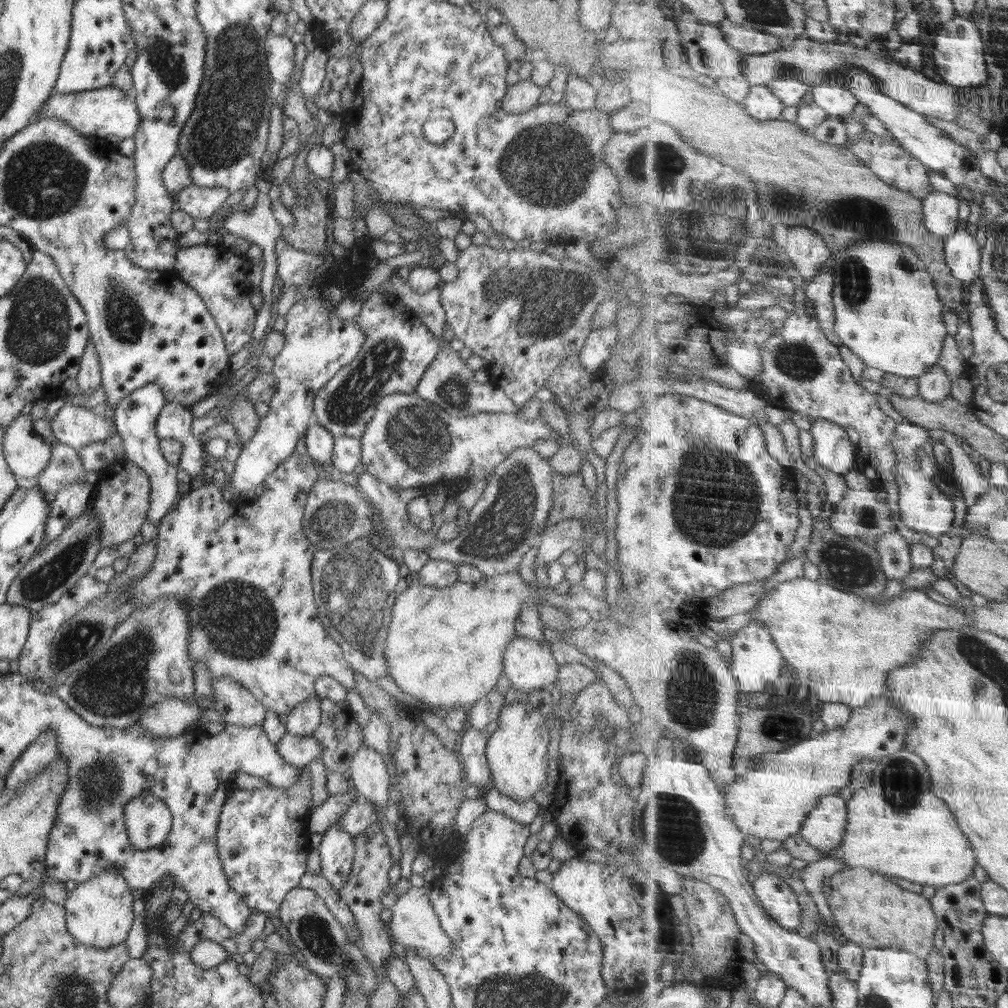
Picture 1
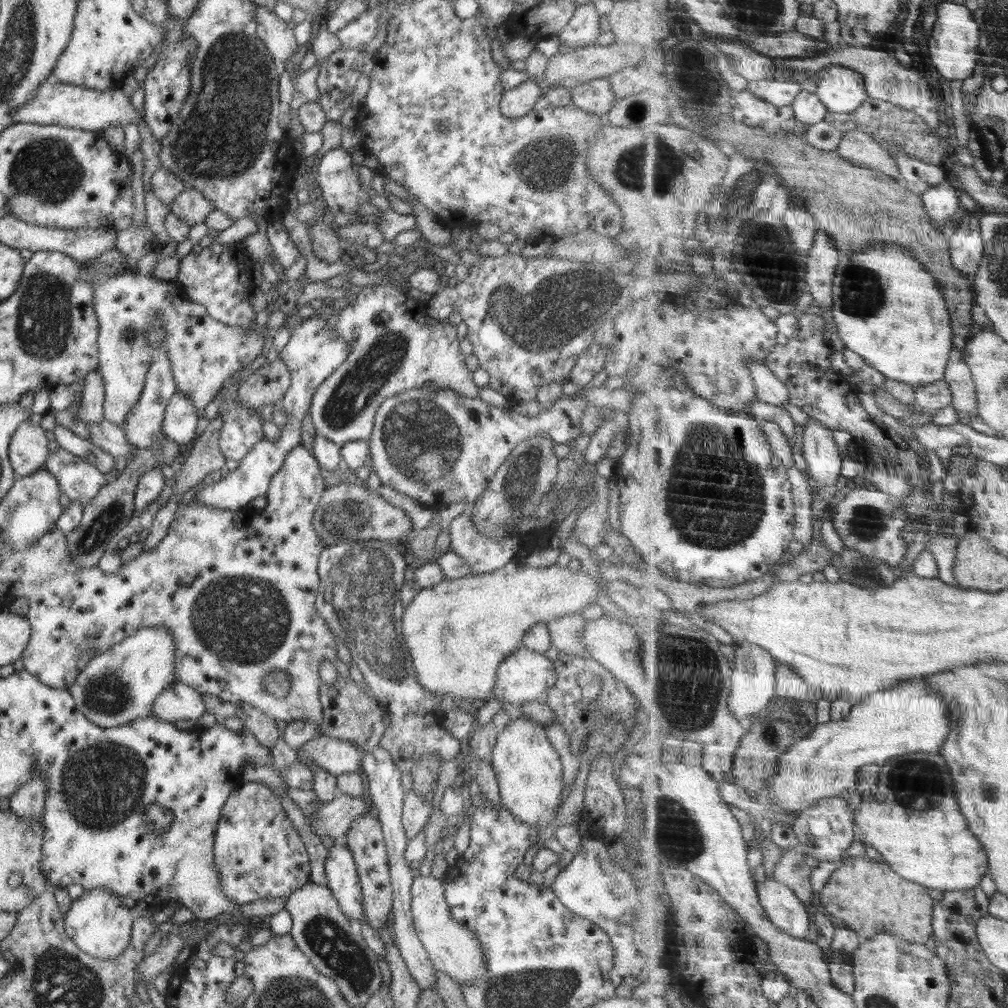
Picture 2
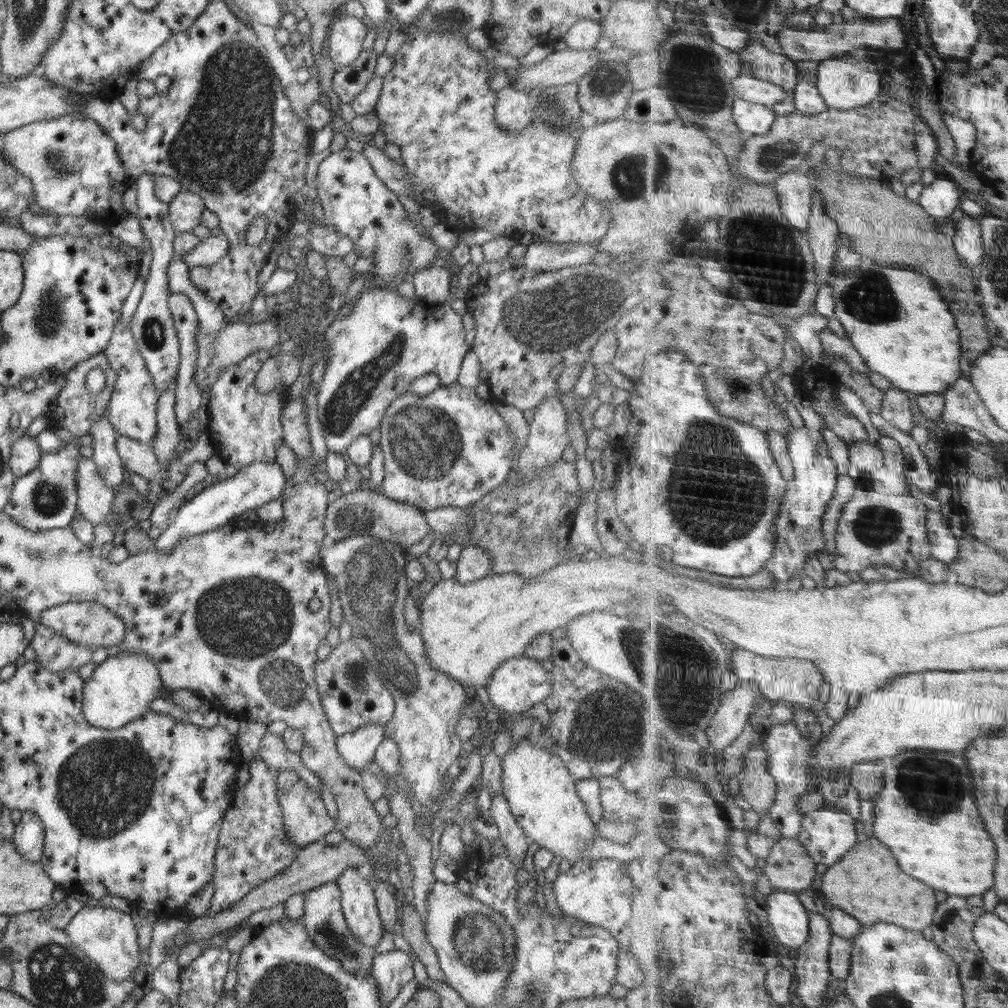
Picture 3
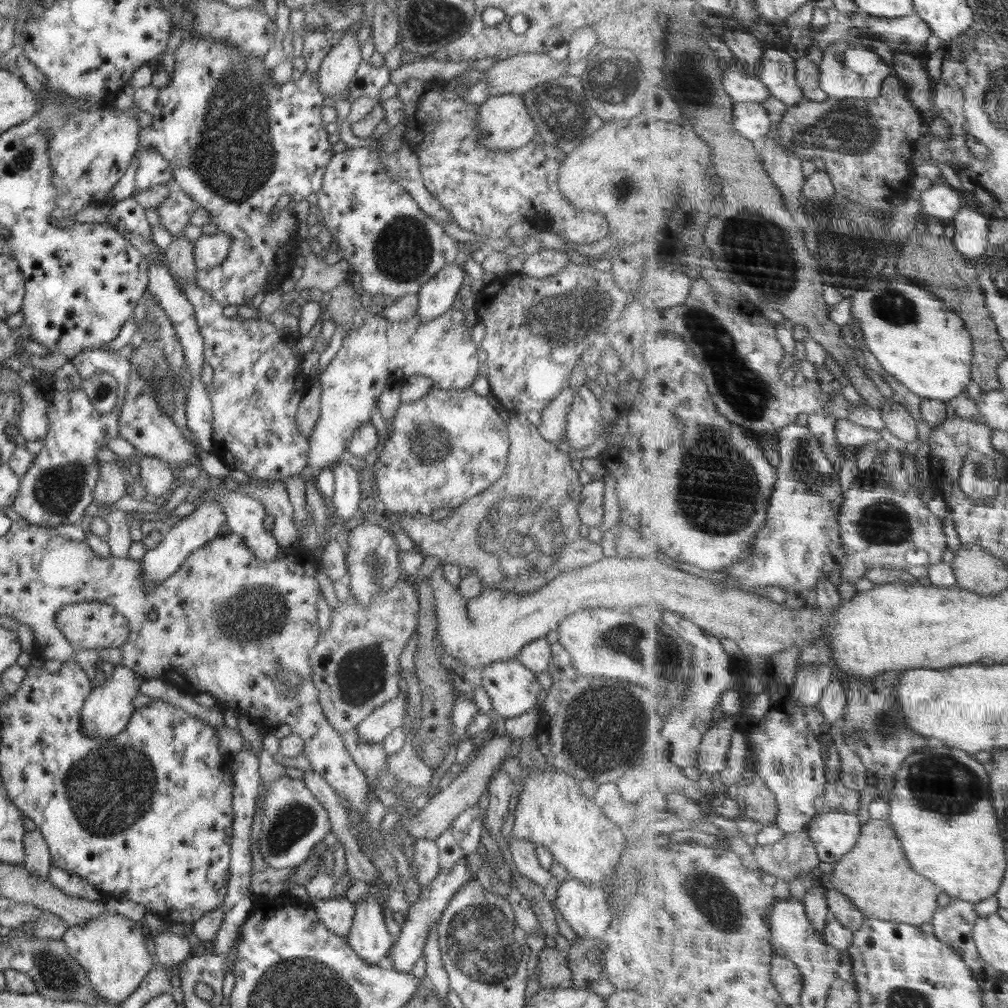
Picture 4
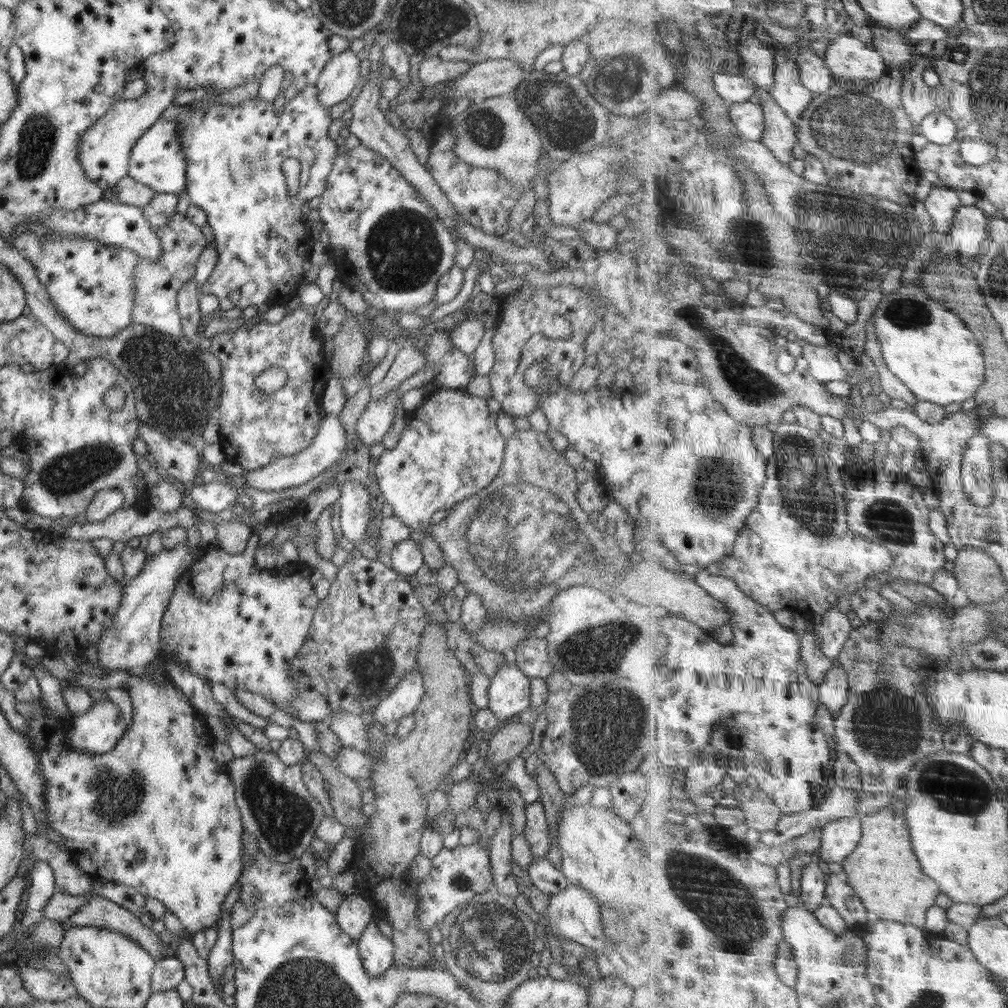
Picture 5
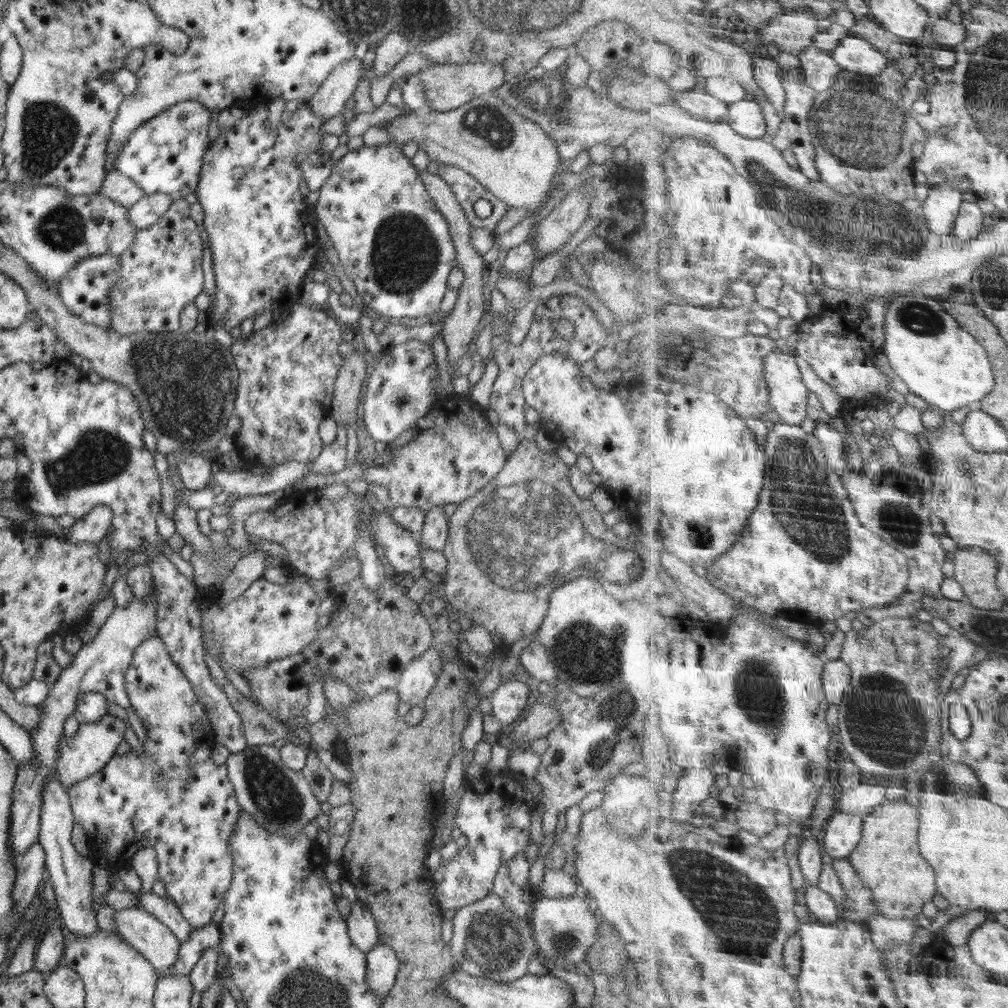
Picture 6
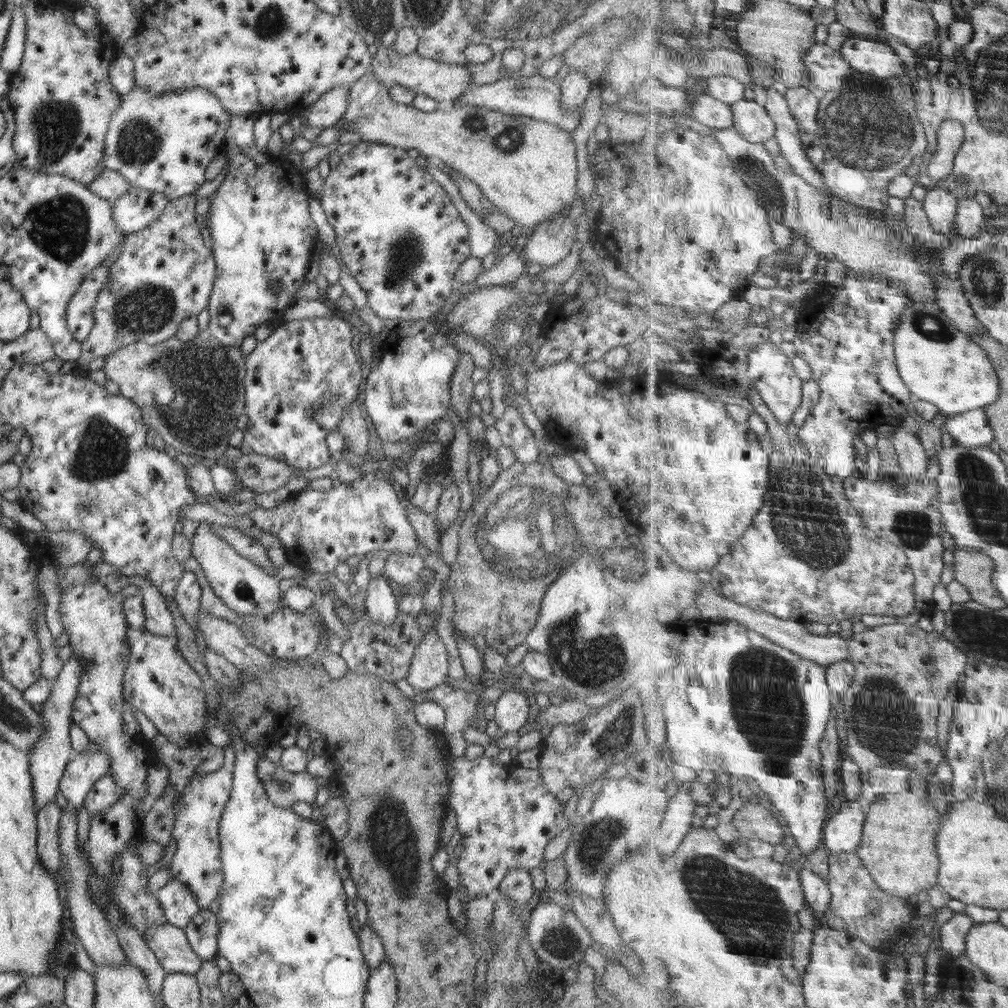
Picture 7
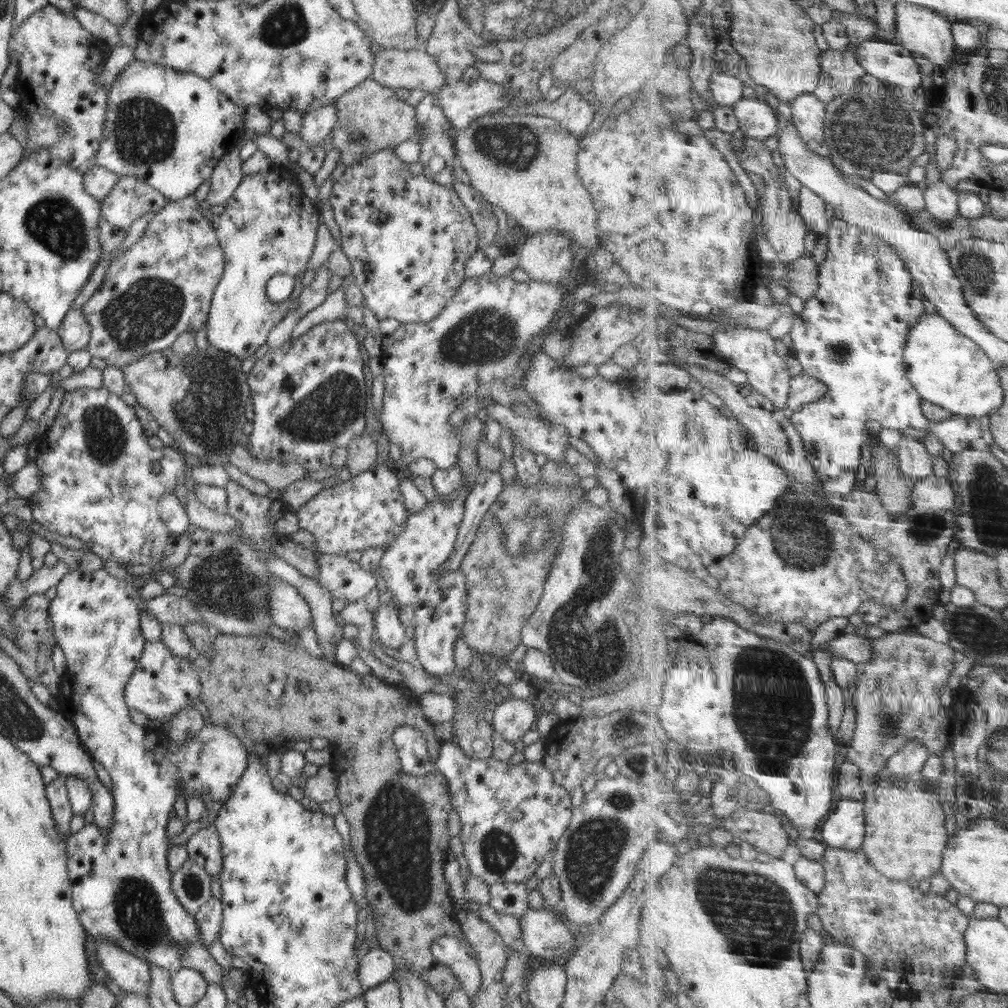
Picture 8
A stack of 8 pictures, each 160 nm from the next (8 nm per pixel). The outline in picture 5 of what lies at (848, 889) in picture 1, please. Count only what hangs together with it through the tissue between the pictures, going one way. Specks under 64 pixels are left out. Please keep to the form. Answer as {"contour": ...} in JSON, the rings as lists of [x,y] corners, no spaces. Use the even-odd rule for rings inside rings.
{"contour":[[[891,806],[863,818],[863,839],[843,863],[845,877],[862,897],[870,914],[926,929],[929,910],[936,906],[942,892],[940,884],[922,870],[922,864],[912,848],[906,818],[904,811],[894,811]]]}

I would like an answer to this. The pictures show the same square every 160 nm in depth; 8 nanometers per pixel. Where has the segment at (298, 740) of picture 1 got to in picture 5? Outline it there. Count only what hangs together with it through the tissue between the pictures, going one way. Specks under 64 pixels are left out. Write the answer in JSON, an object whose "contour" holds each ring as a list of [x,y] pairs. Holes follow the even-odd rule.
{"contour":[[[416,668],[404,676],[396,688],[378,703],[373,710],[375,722],[385,727],[396,719],[400,720],[407,714],[413,714],[424,693],[422,672]]]}

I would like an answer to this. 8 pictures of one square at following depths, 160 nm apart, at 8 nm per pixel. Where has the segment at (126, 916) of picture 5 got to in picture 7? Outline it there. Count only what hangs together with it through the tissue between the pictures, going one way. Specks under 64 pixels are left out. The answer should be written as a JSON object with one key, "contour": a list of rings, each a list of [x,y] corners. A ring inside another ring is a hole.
{"contour":[[[170,923],[147,928],[143,939],[168,973],[199,975],[202,960],[190,947],[185,930]]]}

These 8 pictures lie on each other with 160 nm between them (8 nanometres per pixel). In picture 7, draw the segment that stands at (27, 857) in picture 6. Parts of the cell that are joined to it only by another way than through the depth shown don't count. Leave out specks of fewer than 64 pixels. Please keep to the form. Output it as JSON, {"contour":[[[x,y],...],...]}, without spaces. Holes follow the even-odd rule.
{"contour":[[[51,800],[37,812],[36,852],[50,875],[59,875],[61,868],[59,822],[62,811],[56,801]]]}

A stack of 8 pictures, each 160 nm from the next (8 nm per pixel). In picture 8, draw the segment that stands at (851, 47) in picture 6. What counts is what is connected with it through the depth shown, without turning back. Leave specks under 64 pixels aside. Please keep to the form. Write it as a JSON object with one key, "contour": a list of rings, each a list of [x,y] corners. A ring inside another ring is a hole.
{"contour":[[[874,38],[859,44],[855,53],[868,75],[894,84],[898,88],[896,96],[913,104],[915,92],[924,82],[924,74],[911,49],[898,40],[884,41]]]}

